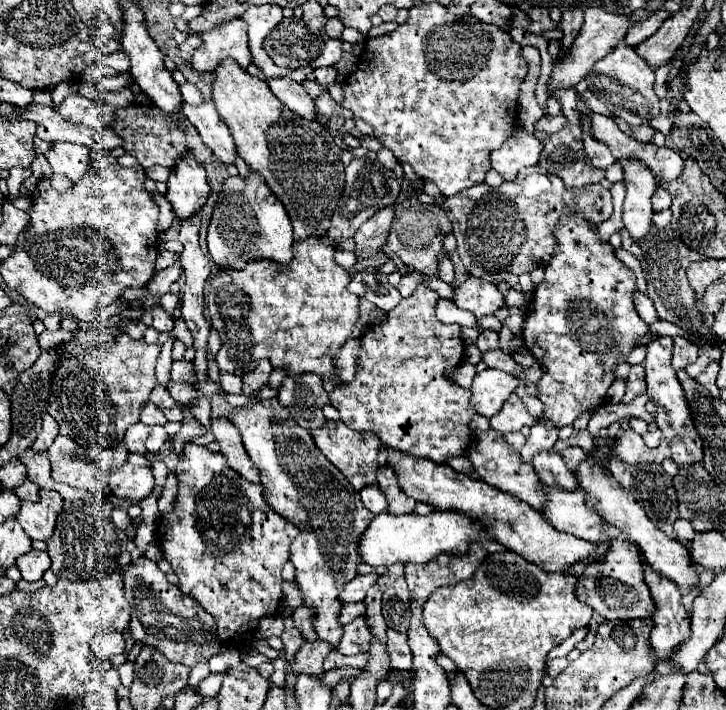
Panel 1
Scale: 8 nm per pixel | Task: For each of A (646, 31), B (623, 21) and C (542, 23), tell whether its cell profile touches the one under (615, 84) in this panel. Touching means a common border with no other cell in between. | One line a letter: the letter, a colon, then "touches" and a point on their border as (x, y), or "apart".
A: touches (629, 44)
B: touches (602, 57)
C: apart

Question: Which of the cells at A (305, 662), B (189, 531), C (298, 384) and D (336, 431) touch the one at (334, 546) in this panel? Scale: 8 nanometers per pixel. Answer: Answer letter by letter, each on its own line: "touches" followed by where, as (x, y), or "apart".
A: touches (327, 641)
B: touches (281, 517)
C: touches (291, 416)
D: touches (332, 463)

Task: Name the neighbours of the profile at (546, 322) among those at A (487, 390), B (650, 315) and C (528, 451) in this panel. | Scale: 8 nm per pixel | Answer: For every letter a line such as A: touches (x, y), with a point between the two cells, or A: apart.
A: apart
B: touches (636, 310)
C: touches (551, 421)

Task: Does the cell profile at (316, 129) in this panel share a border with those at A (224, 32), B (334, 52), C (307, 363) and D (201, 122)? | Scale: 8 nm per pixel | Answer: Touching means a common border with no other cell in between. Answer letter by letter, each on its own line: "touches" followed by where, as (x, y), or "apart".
A: touches (224, 59)
B: apart
C: touches (310, 237)
D: touches (225, 125)

